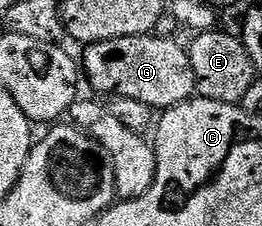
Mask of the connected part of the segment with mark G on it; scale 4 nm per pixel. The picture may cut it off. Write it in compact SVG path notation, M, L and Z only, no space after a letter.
M153 33L132 34L89 43L83 49L86 51L82 54L82 70L86 73L91 88L99 90L102 94L110 94L109 96L136 100L144 108L150 108L150 106L165 108L174 106L177 102L185 102L196 90L187 47L185 45L181 46L178 42L173 42L170 38L154 37L158 36Z

